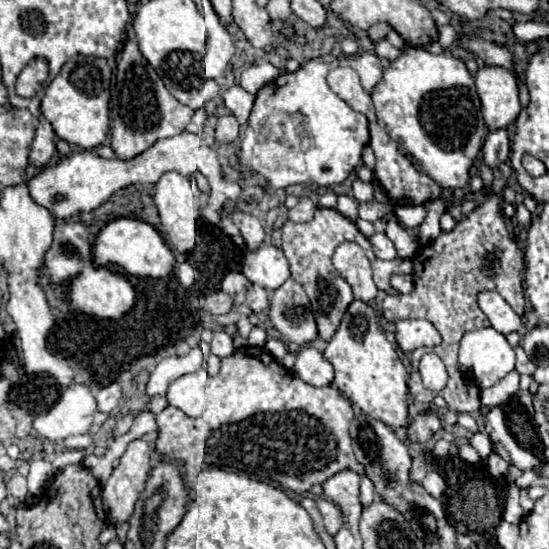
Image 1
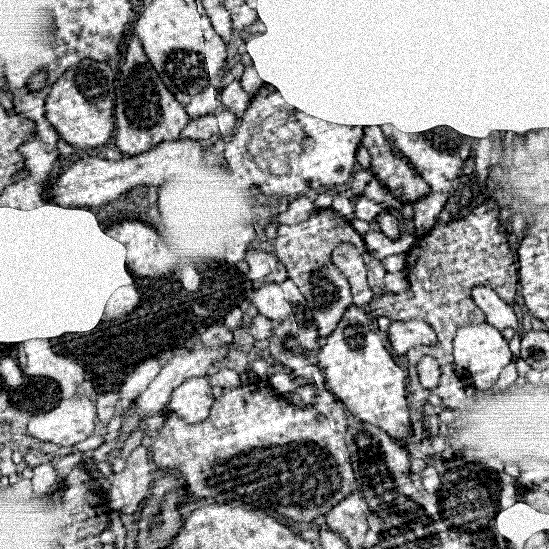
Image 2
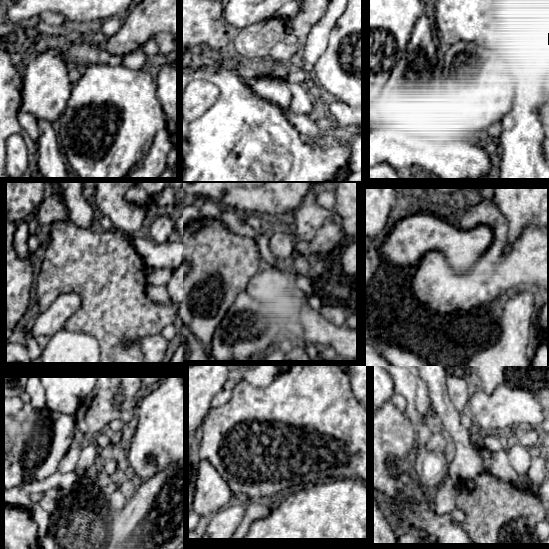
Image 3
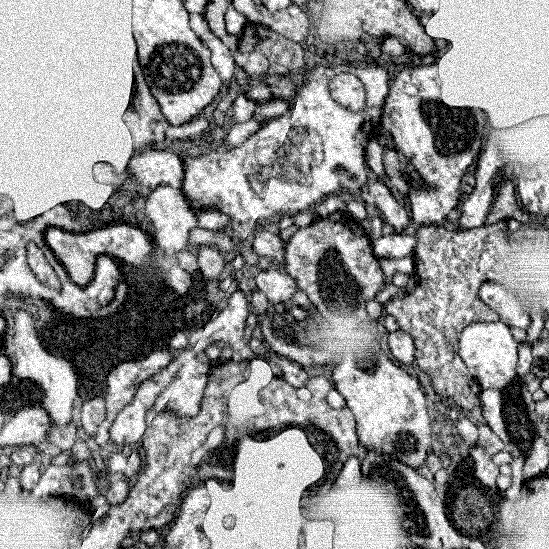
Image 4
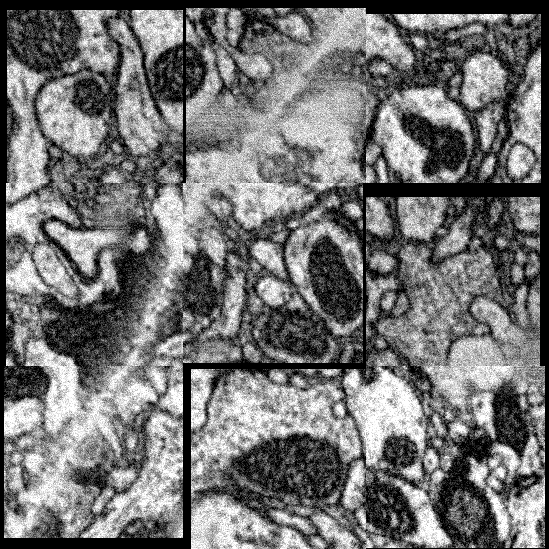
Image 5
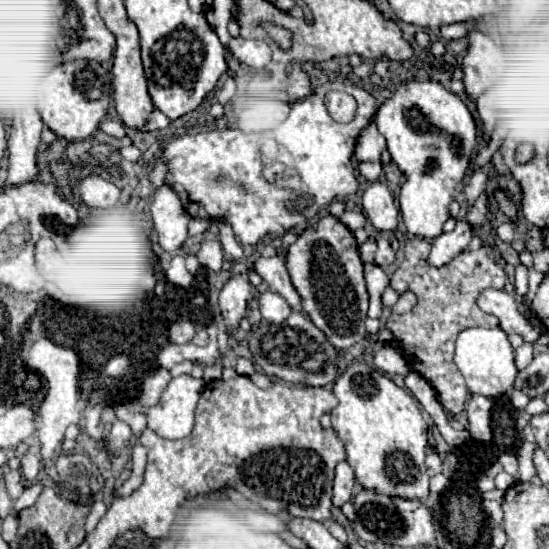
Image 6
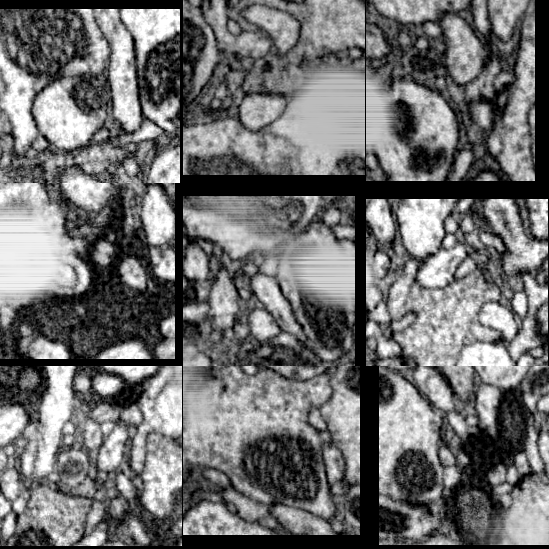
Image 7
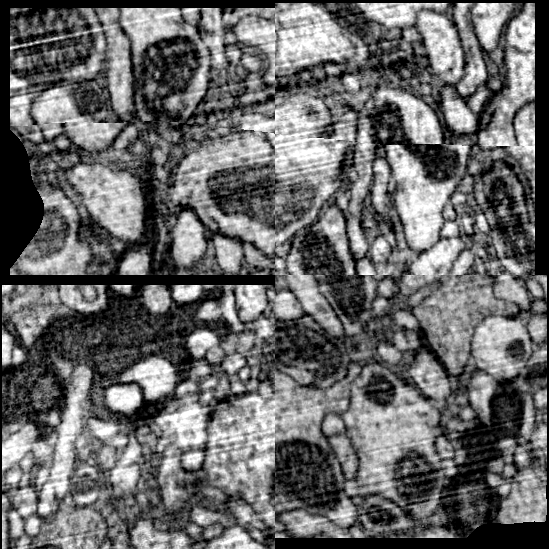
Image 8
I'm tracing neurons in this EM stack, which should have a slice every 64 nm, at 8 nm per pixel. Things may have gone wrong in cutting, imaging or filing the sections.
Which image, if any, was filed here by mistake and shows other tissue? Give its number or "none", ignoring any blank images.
none

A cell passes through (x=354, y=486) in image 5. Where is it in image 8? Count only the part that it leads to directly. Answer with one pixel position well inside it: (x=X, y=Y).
(x=341, y=445)

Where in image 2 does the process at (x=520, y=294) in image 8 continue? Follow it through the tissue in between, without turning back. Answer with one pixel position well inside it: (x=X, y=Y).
(x=499, y=314)

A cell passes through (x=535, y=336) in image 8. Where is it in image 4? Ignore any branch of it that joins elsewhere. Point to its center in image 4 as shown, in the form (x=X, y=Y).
(x=526, y=353)

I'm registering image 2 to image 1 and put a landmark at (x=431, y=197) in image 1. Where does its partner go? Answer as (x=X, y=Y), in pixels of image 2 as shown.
(x=427, y=196)

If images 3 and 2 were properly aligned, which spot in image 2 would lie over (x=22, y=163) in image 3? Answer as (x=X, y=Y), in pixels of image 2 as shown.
(x=513, y=155)

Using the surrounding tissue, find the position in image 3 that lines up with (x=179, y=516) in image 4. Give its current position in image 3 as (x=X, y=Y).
(x=381, y=520)

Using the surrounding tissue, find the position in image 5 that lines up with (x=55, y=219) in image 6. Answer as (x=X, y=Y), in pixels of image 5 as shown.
(x=56, y=226)

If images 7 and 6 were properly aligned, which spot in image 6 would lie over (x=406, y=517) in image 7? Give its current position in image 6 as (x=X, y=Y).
(x=393, y=522)

